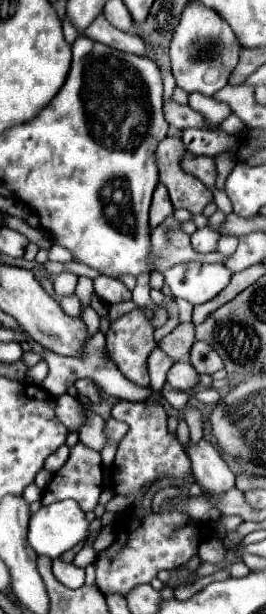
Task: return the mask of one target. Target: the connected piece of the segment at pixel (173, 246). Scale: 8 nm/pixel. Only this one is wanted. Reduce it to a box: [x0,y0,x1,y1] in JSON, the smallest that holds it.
[150,217,226,272]

